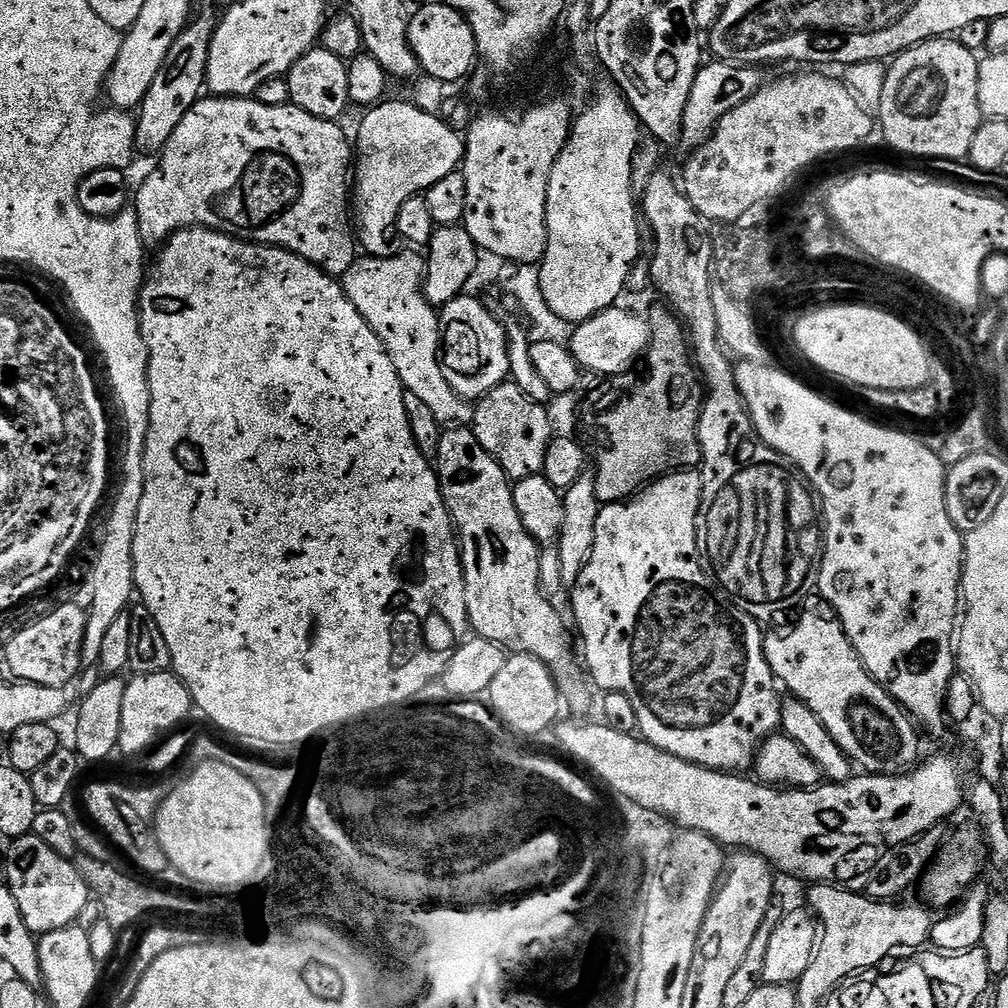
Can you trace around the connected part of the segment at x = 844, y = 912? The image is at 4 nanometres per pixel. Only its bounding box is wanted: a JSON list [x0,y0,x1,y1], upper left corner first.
[798,884,934,1005]

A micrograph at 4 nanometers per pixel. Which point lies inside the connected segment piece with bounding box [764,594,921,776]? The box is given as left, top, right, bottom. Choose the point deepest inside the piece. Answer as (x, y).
(816, 660)

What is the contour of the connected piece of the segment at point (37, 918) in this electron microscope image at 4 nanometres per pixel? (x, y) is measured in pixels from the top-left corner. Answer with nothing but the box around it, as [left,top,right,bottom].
[4,835,90,934]

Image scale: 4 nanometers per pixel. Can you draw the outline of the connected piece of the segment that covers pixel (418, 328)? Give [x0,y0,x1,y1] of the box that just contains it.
[342,250,475,426]

